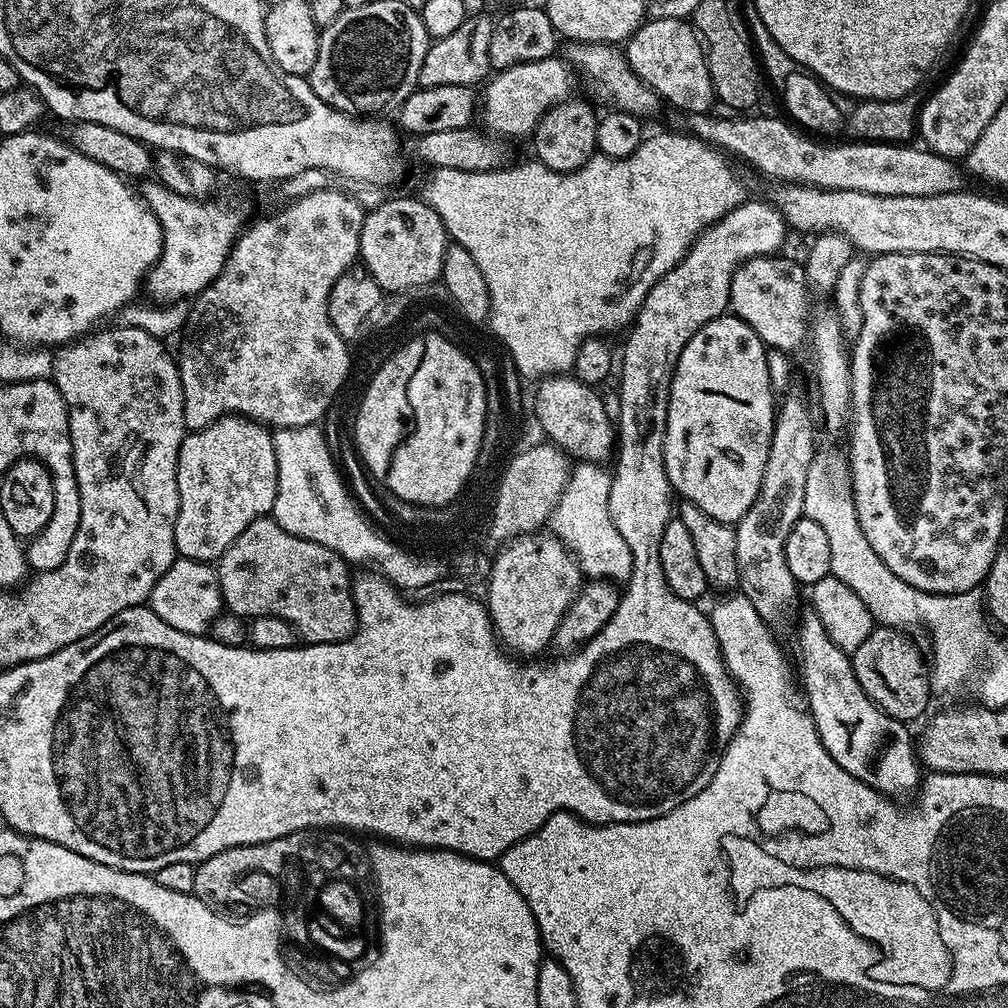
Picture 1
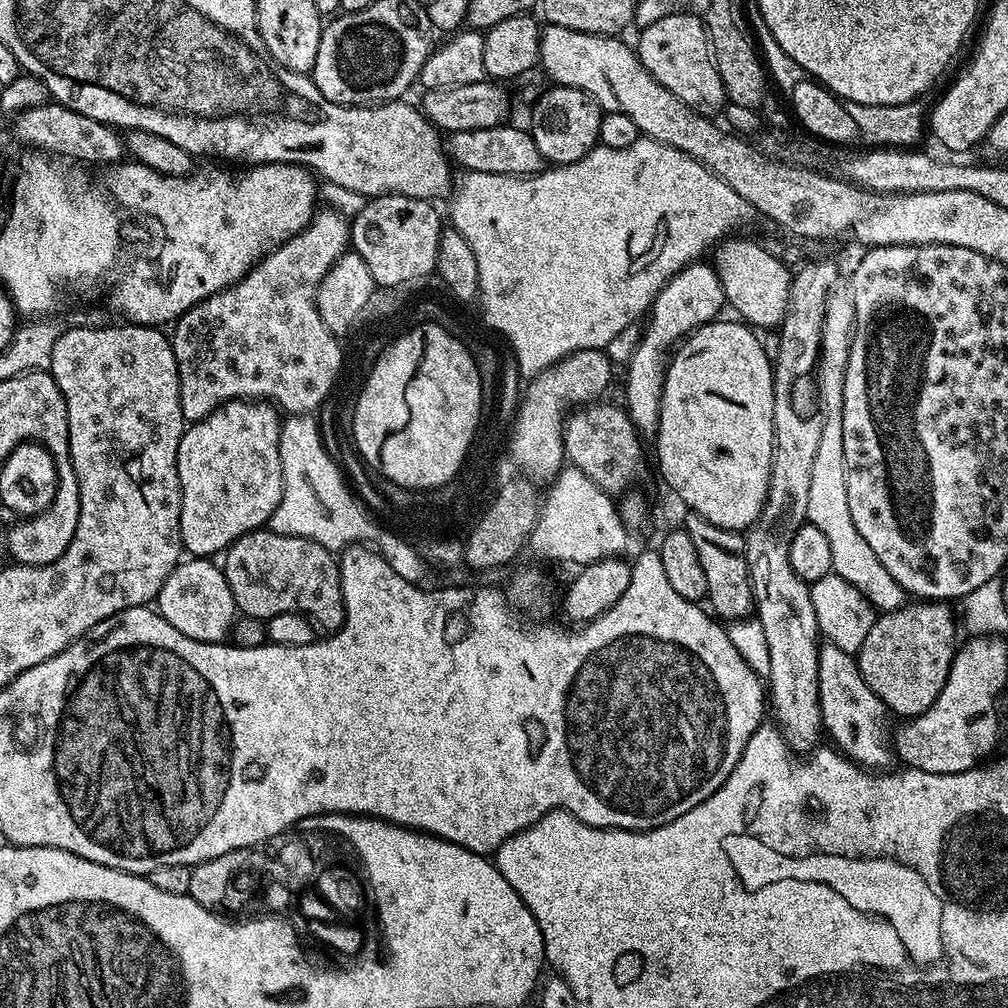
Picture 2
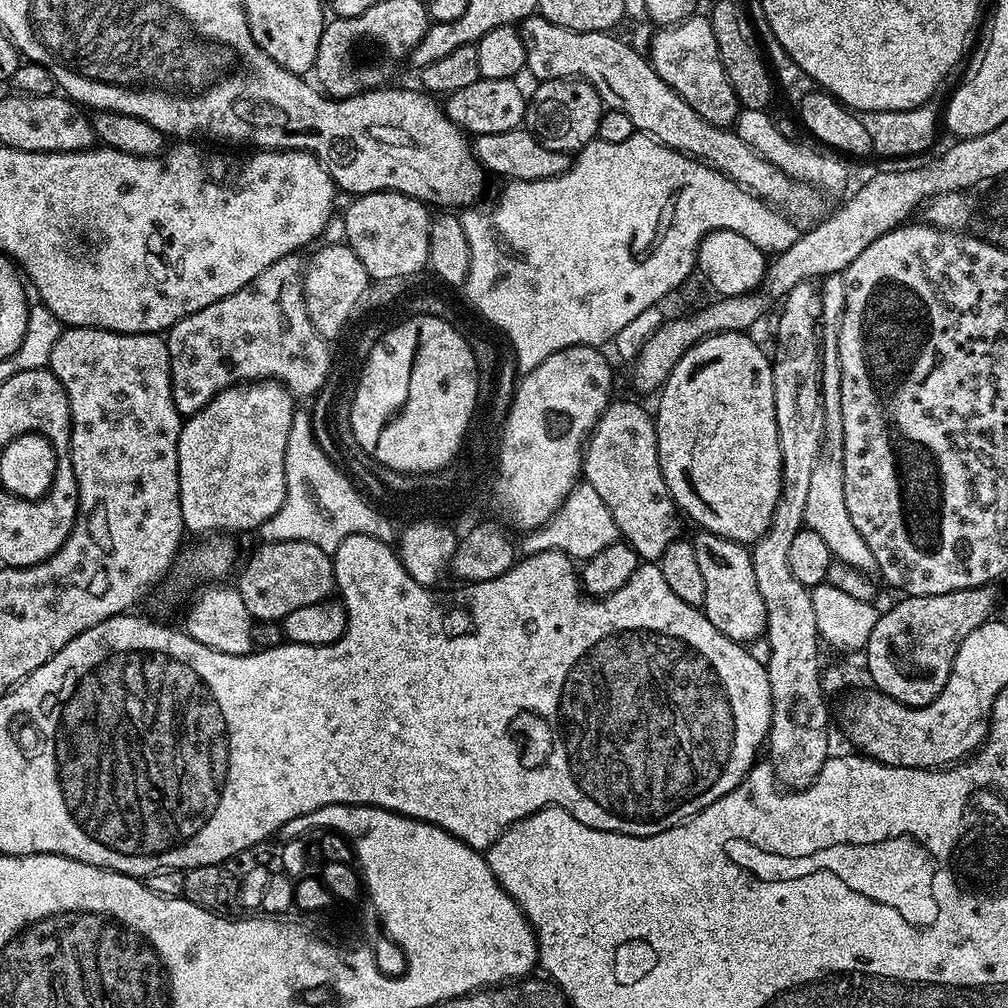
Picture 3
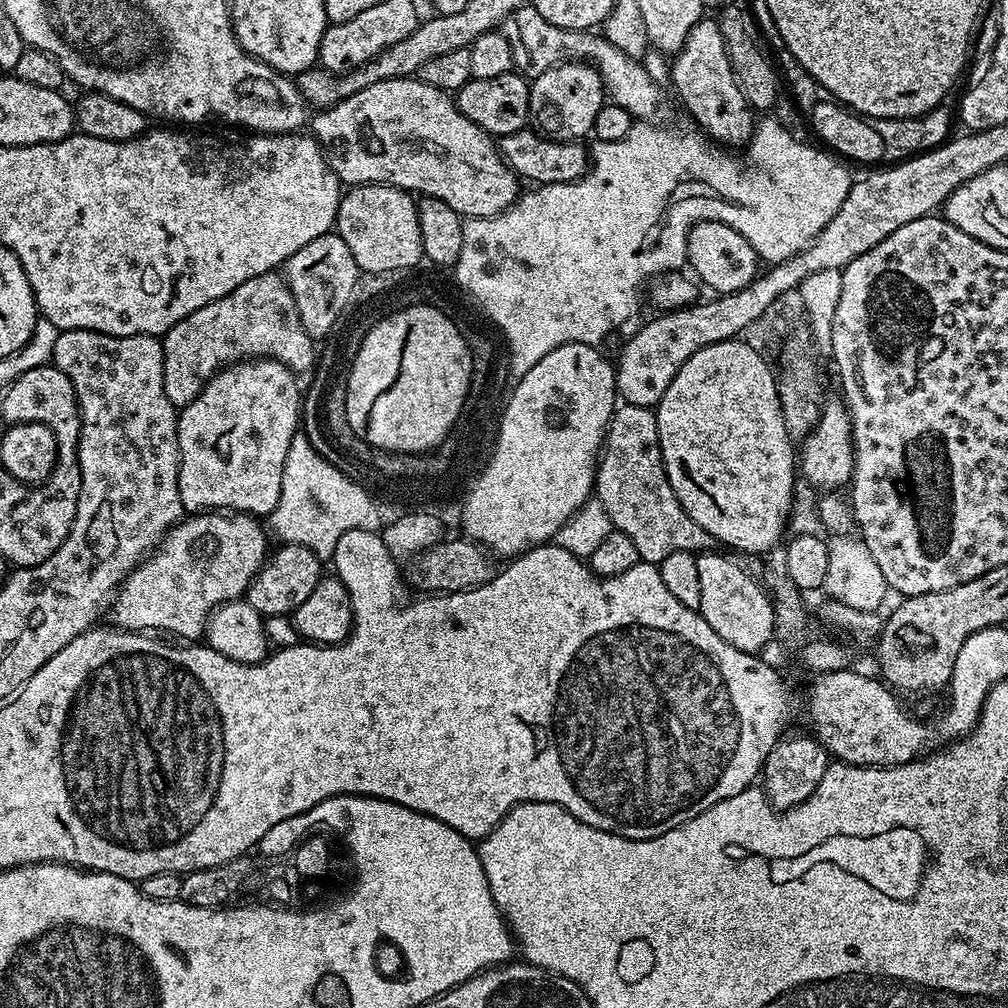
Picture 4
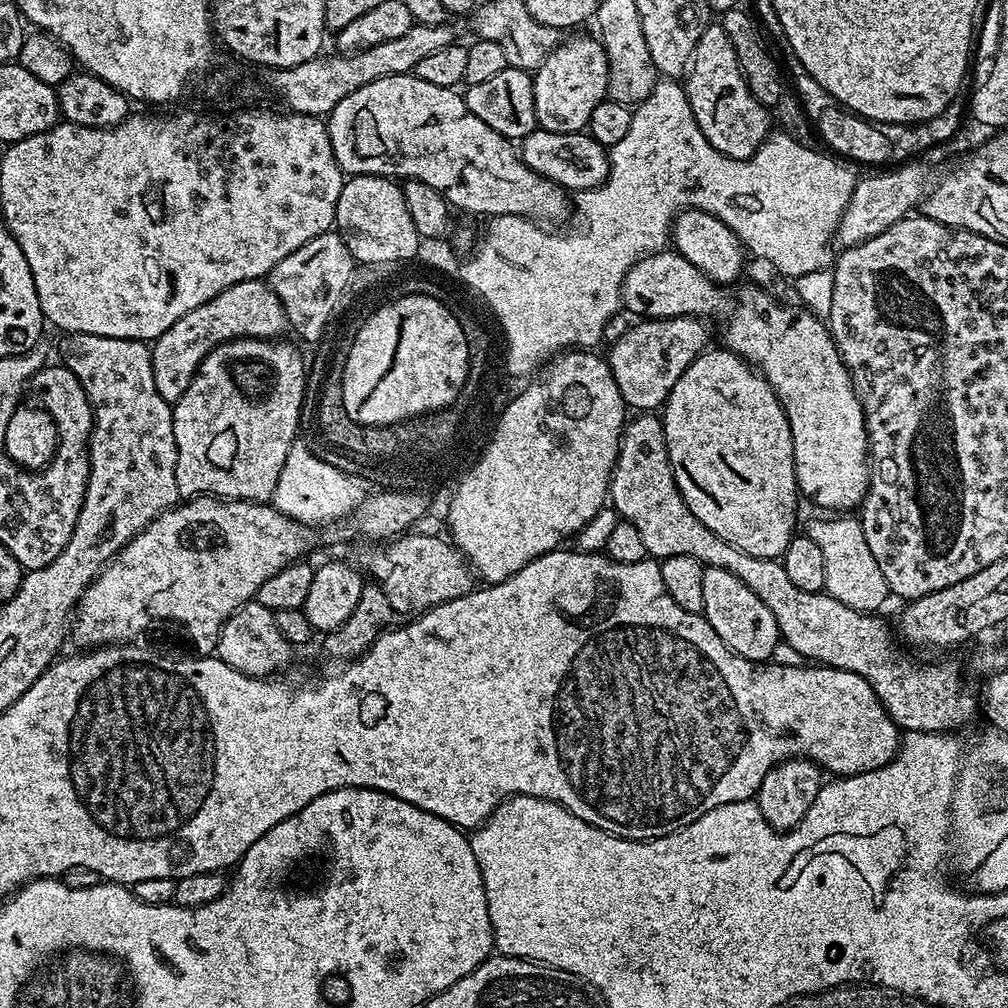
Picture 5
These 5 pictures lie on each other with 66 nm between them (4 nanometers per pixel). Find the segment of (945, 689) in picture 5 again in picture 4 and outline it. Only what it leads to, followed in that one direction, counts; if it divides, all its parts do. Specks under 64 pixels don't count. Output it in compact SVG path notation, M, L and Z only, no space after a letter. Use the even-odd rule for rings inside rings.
M621 403L613 412L612 421L609 422L608 430L604 433L604 443L596 466L594 496L605 508L613 529L629 535L630 542L634 542L643 563L659 566L662 558L666 558L666 554L675 552L699 554L709 551L713 547L712 535L706 530L702 530L702 526L698 526L698 522L694 522L694 518L690 518L690 514L686 514L686 510L678 502L678 498L666 478L662 450L658 442L658 422L655 411L651 408Z

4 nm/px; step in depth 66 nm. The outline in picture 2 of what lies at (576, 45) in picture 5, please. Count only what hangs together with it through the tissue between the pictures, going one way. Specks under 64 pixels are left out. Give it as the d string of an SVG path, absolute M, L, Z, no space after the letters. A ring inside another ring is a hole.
M548 86L532 108L530 131L534 146L542 153L549 165L573 164L596 147L600 138L600 117L602 109L590 94L570 86Z

